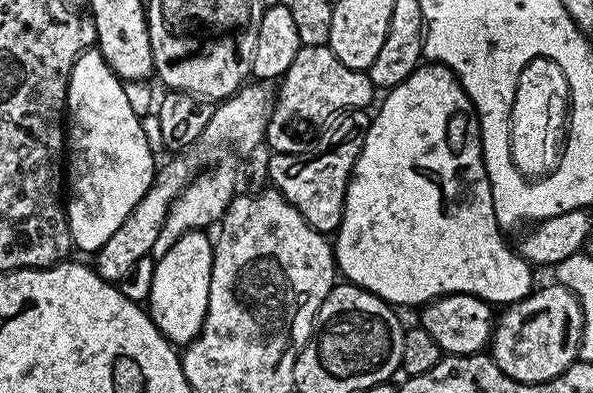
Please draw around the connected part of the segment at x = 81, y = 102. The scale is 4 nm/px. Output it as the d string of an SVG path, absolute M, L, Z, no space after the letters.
M89 47L80 54L74 63L70 83L68 84L67 116L70 128L66 133L66 208L68 210L68 226L72 236L72 244L77 250L88 255L95 254L126 223L130 211L138 207L146 191L152 186L158 161L152 158L152 145L148 142L148 133L144 130L145 122L134 113L124 89L124 82L106 63L99 48Z

